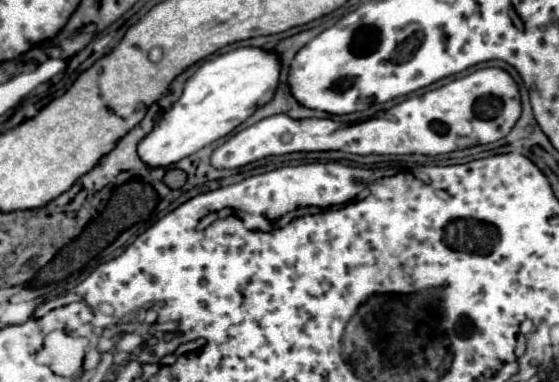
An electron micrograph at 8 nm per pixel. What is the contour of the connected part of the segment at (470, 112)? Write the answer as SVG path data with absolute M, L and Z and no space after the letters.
M481 68L471 72L469 76L455 78L449 84L429 90L421 96L411 96L403 100L401 104L393 106L385 114L357 122L357 124L345 124L335 122L329 118L309 118L309 120L293 120L287 114L275 114L269 118L259 120L257 124L241 130L239 134L231 136L227 142L223 142L213 154L211 164L215 168L239 168L245 164L251 164L255 160L263 160L267 156L279 156L279 154L291 154L291 152L327 152L327 150L341 150L349 154L425 154L425 156L439 156L445 152L455 152L461 148L477 146L477 144L489 144L505 138L515 122L521 116L521 100L519 100L519 88L515 80L501 68Z

